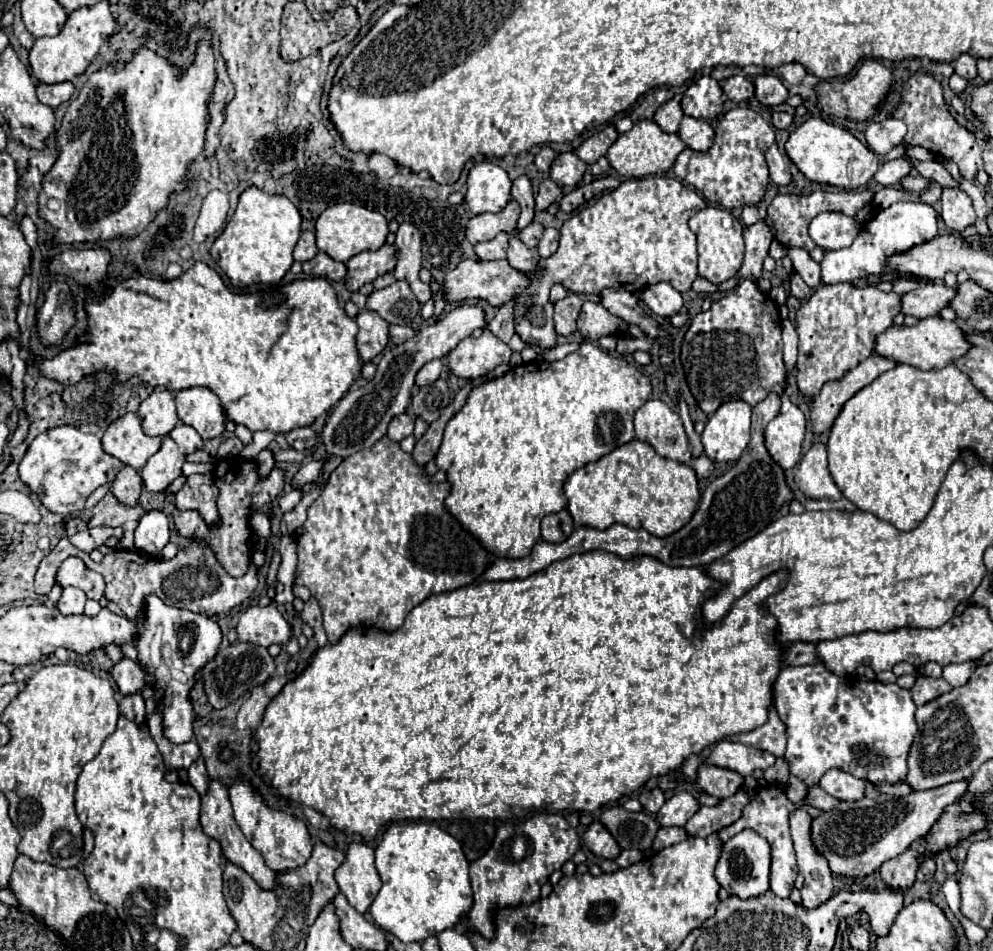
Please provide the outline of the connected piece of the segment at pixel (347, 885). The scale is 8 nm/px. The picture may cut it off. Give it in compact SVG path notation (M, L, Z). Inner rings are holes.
M352 842L344 864L336 870L336 882L348 902L364 914L382 886L374 866L374 848L364 842Z

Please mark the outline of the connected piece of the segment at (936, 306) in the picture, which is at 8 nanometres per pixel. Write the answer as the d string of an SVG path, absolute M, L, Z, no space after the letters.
M928 282L918 290L912 290L900 298L900 312L904 316L916 316L916 318L936 316L940 308L950 304L954 294L956 294L954 288Z

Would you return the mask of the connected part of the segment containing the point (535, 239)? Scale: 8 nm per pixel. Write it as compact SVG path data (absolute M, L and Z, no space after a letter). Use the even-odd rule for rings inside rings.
M532 222L532 224L528 224L524 230L518 232L518 238L520 238L528 248L536 248L538 242L540 242L540 238L542 238L542 232L544 232L544 226Z

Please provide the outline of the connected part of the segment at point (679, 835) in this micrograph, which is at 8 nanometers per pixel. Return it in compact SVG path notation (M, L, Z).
M660 828L658 834L656 834L656 840L654 840L652 850L654 852L660 852L664 846L672 846L676 842L682 842L684 838L686 838L684 828Z

